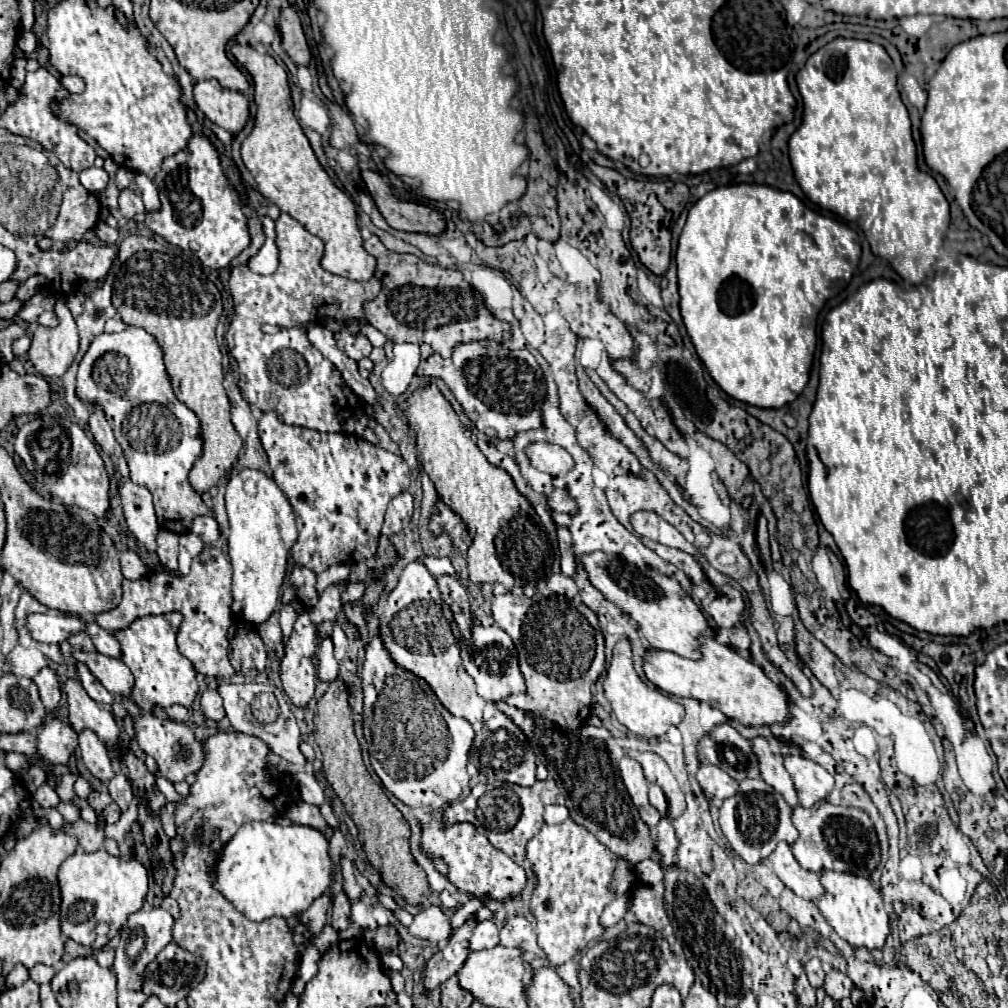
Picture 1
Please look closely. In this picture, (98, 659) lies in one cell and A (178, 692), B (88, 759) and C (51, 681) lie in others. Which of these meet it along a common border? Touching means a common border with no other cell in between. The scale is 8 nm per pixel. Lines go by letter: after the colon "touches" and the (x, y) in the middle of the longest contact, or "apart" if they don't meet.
A: touches (131, 674)
B: apart
C: apart

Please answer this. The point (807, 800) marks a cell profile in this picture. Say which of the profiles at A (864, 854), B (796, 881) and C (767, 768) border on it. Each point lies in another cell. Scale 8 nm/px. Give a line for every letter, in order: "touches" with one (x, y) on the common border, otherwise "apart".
A: touches (811, 805)
B: apart
C: touches (791, 779)

